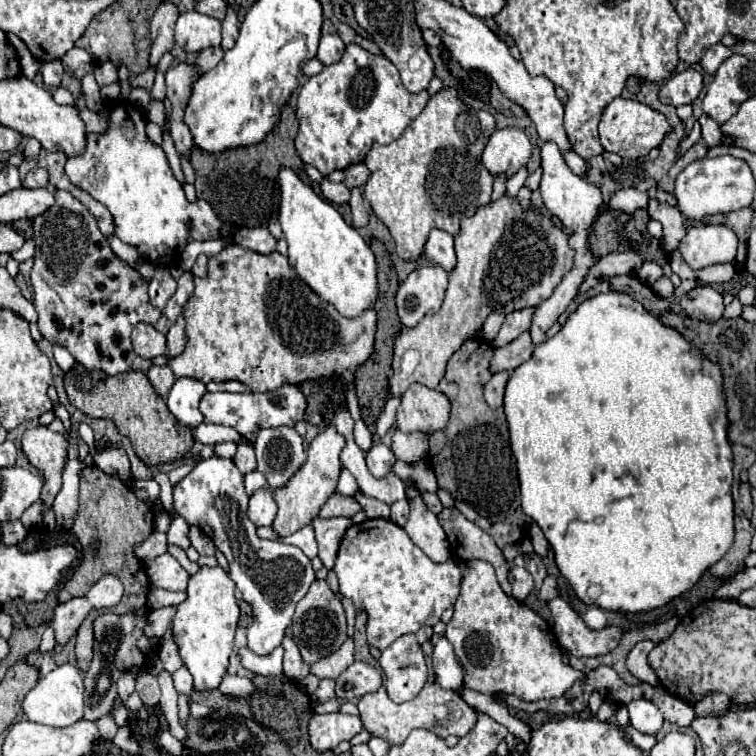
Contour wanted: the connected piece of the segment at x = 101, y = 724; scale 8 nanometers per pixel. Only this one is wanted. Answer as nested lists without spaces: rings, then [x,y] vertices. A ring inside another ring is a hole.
[[[113,713],[105,715],[103,719],[99,719],[99,721],[97,721],[97,729],[99,729],[99,733],[101,733],[101,739],[103,739],[103,741],[111,741],[111,739],[115,737],[117,729],[119,729],[119,725],[117,725],[117,723],[115,723],[115,719],[113,719]]]

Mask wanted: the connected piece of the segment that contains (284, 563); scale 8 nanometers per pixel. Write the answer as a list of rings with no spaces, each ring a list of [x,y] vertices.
[[[211,457],[203,459],[195,465],[195,469],[183,477],[175,487],[173,487],[173,499],[175,499],[175,511],[189,523],[211,531],[211,539],[215,547],[227,557],[229,561],[229,577],[235,581],[235,597],[239,601],[247,601],[253,609],[253,623],[247,627],[247,645],[251,651],[257,655],[267,655],[275,647],[281,645],[285,637],[285,629],[291,625],[295,605],[307,595],[309,585],[315,581],[315,571],[311,567],[311,559],[295,545],[285,545],[281,541],[267,541],[257,535],[257,525],[247,517],[247,503],[249,495],[245,493],[243,487],[243,475],[235,467],[231,459],[223,457]]]

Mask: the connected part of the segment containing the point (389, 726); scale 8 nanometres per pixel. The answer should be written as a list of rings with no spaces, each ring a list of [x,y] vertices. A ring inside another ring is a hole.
[[[429,671],[429,679],[427,679],[425,687],[421,689],[421,693],[407,703],[401,703],[401,705],[393,703],[388,697],[385,686],[381,686],[377,693],[363,695],[361,701],[357,703],[357,707],[361,711],[363,727],[369,733],[373,733],[375,737],[387,739],[391,745],[403,743],[407,739],[407,735],[417,727],[429,729],[445,739],[447,735],[457,735],[457,737],[467,735],[477,723],[477,711],[473,707],[469,707],[457,691],[447,691],[447,689],[439,687],[433,671]]]

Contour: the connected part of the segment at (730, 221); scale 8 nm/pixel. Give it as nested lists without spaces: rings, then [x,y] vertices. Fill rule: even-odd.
[[[739,209],[739,211],[733,211],[733,213],[725,213],[725,215],[705,215],[701,219],[703,225],[709,225],[709,223],[721,223],[721,225],[727,225],[729,229],[733,229],[737,233],[737,237],[741,241],[747,241],[749,237],[749,225],[751,225],[751,217],[753,217],[753,209]]]

